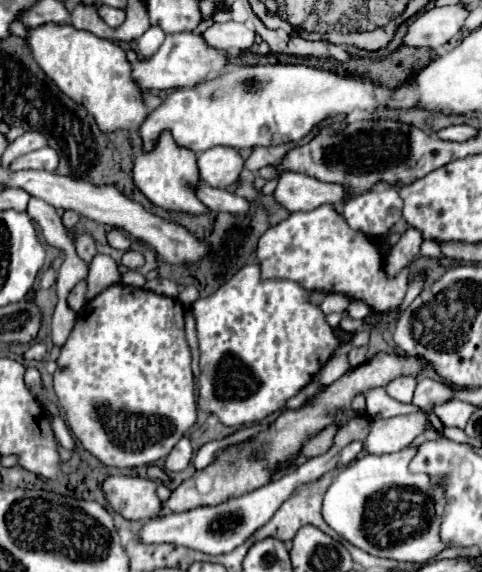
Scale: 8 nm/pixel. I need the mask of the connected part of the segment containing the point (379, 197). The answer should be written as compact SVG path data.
M396 188L370 190L370 192L364 192L360 196L346 200L346 204L342 206L342 216L346 218L346 222L352 230L360 230L360 232L364 232L366 236L372 236L372 238L384 236L402 218L402 200L400 200Z

